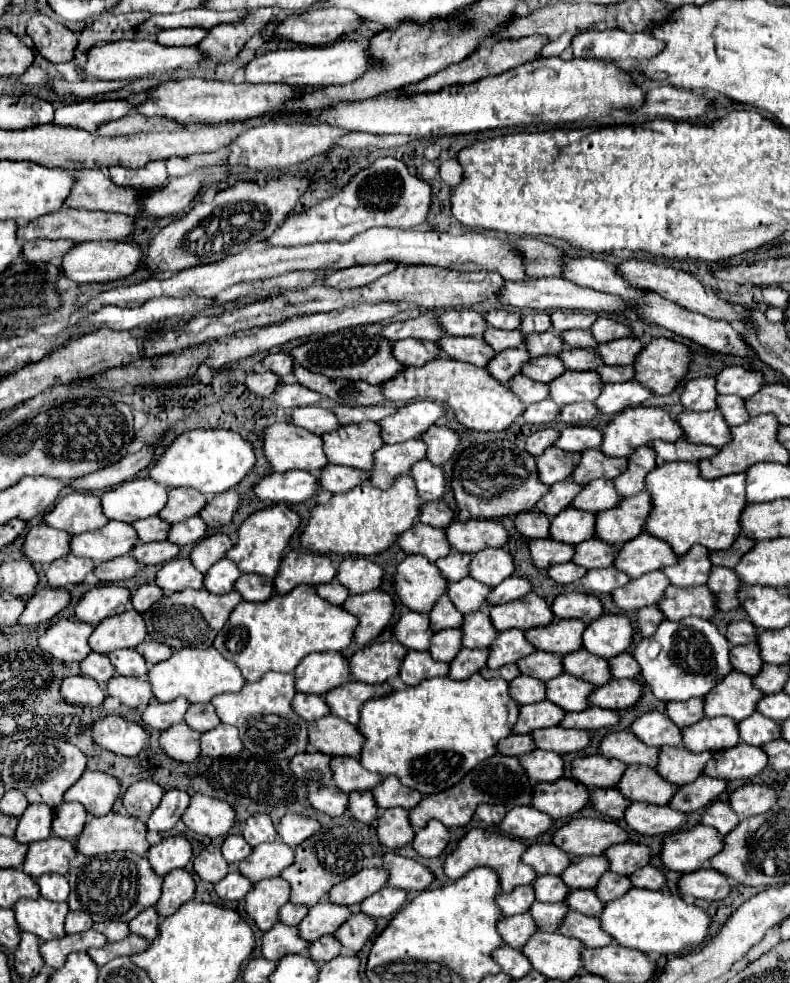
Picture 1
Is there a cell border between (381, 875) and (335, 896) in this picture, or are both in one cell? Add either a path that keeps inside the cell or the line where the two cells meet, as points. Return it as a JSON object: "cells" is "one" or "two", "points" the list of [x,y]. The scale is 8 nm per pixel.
{"cells":"one","points":[[362,885]]}

